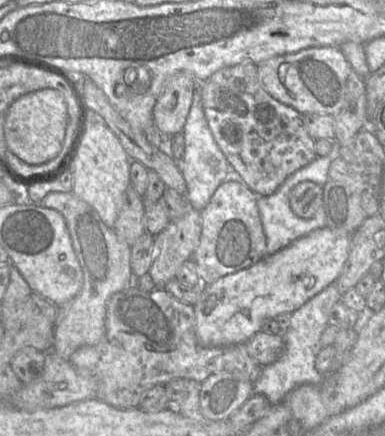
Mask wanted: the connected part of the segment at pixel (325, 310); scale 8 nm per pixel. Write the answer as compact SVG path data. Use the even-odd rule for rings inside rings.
M336 284L327 286L319 294L307 301L301 308L291 313L289 328L281 335L285 342L285 352L274 363L262 367L261 374L254 383L254 393L263 394L272 406L280 404L293 389L304 384L320 385L325 375L315 368L315 360L322 345L320 339L328 326L332 307L342 300L342 293Z

